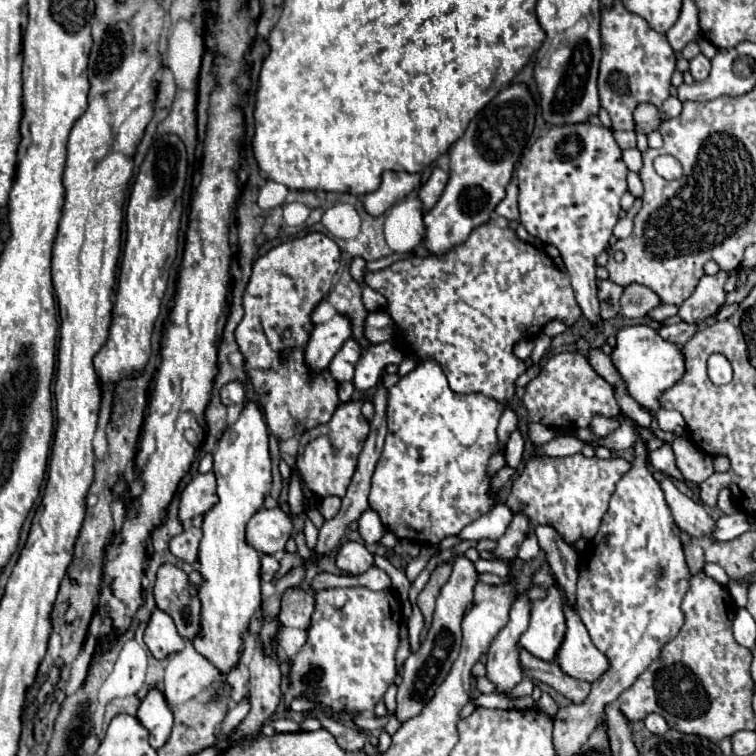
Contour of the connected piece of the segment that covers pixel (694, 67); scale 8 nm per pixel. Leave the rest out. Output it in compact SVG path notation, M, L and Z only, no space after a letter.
M702 53L698 57L694 57L690 61L690 73L692 73L694 81L704 81L704 77L708 77L708 73L710 73L710 59L706 59Z

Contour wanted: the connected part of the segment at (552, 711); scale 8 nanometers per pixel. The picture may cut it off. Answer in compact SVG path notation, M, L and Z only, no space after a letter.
M542 693L540 701L536 701L536 703L534 703L534 707L536 707L536 709L540 709L540 711L544 711L544 713L546 713L546 715L550 715L550 717L554 717L554 715L556 715L556 711L558 711L556 701L554 701L548 693Z

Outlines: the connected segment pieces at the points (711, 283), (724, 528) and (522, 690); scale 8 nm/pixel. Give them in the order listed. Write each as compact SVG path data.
M718 271L716 275L704 275L692 297L688 297L680 305L678 315L688 323L704 323L724 303L726 279L728 279L728 271Z
M736 511L734 515L722 515L716 521L714 539L722 541L722 543L724 541L732 541L732 539L740 537L742 533L746 533L750 527L752 527L752 519L744 511Z
M522 679L522 681L516 685L516 689L510 691L510 697L516 699L516 697L522 697L522 695L530 695L532 689L534 689L534 681L532 681L532 679Z

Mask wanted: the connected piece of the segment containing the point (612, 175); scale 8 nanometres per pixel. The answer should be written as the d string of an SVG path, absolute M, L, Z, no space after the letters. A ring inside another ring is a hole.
M592 123L550 127L546 135L536 139L536 143L526 151L526 155L520 159L518 165L520 223L532 237L540 239L542 243L554 245L560 251L564 265L572 277L572 289L576 293L576 301L584 317L592 325L598 325L602 321L598 315L598 299L596 299L596 283L598 283L596 257L608 245L612 227L618 221L620 197L626 193L626 177L628 177L628 167L622 161L622 149L614 139L612 129ZM574 149L582 151L574 157Z

